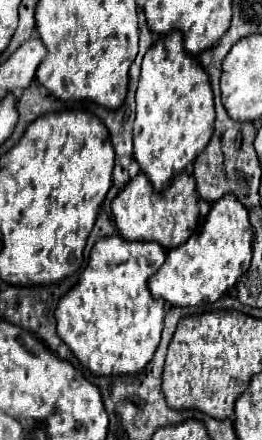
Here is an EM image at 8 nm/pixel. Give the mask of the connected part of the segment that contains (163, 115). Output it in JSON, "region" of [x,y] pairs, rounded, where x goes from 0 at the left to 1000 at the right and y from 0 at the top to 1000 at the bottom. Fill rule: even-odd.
{"region":[[[691,73],[615,82],[546,132],[508,291],[515,364],[531,368],[538,391],[569,400],[584,427],[630,427],[660,400],[744,368],[813,309],[813,277],[813,209],[782,155],[698,109]]]}

